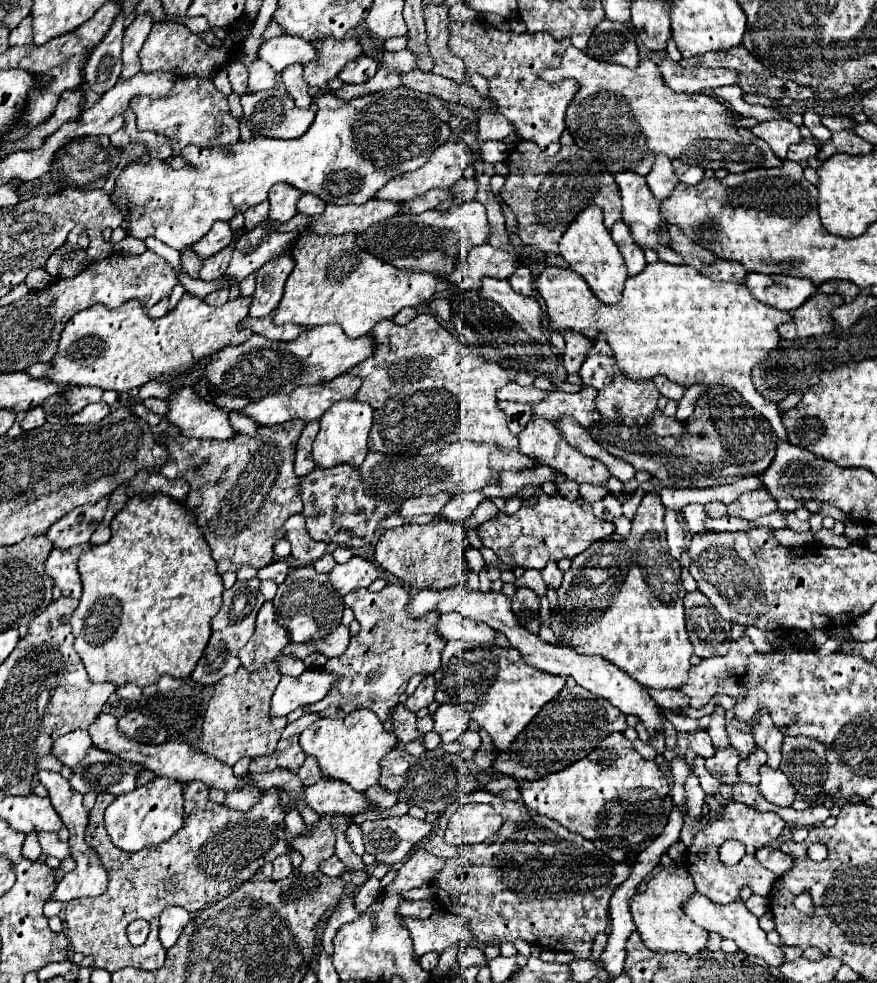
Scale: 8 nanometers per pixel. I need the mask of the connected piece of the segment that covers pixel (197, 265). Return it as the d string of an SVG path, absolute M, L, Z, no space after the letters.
M186 249L186 251L182 253L182 267L184 267L184 271L186 271L192 279L196 279L198 273L200 273L200 269L202 269L202 259L200 259L192 249Z

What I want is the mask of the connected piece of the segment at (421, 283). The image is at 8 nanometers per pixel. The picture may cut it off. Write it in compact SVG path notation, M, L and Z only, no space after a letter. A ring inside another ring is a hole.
M304 233L290 249L294 259L294 271L286 279L284 297L278 309L272 311L276 325L328 325L338 323L348 337L368 335L370 329L382 321L392 319L404 307L416 307L438 291L446 291L450 283L432 273L414 273L410 269L398 269L364 249L358 249L356 235L318 235Z

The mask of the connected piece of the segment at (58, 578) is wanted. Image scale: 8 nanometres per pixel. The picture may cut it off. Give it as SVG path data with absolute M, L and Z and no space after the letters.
M90 545L70 547L70 549L54 549L46 559L46 573L52 577L54 585L62 591L62 595L80 599L82 581L78 573L78 559Z

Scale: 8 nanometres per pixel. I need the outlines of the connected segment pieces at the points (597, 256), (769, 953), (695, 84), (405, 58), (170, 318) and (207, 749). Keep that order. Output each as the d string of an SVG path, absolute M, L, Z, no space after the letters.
M596 205L586 207L566 229L566 233L560 239L560 255L568 263L572 271L576 271L592 289L592 293L602 303L618 303L622 299L624 281L628 277L624 259L618 253L618 247L614 245L610 231L602 223L602 211Z
M694 895L686 905L684 905L684 911L688 913L688 917L704 927L706 931L712 931L712 933L718 933L720 937L724 939L732 939L740 951L744 951L746 955L756 955L756 957L762 957L770 967L780 967L784 963L784 953L778 945L772 945L766 937L766 931L758 925L758 917L752 915L742 901L734 901L734 903L728 903L728 905L718 905L718 903L712 903L710 899L706 899L704 895Z
M664 59L658 67L664 77L664 83L672 91L700 93L700 91L720 87L720 85L734 85L734 73L730 73L730 69L722 69L722 67L684 69L672 59Z
M402 49L396 53L384 51L382 63L380 63L374 79L370 79L368 83L360 83L360 85L344 85L340 91L336 91L336 97L354 99L354 97L362 97L368 93L400 87L402 73L410 73L414 69L418 69L418 63L416 63L416 55L410 49Z
M184 293L178 305L160 319L152 319L138 299L126 301L118 309L108 309L98 303L78 311L66 323L48 379L56 383L94 385L120 393L128 393L156 377L168 379L170 375L186 371L198 359L218 353L218 349L250 339L254 335L252 329L238 327L240 321L248 317L250 299L252 297L240 295L214 309L194 293Z
M278 657L260 671L246 671L240 667L234 675L224 677L214 685L214 695L208 701L202 731L198 739L190 745L192 749L200 749L204 753L210 753L218 757L226 765L234 765L242 757L262 757L266 753L274 753L276 743L286 727L284 717L270 717L270 697L280 681L278 673Z

